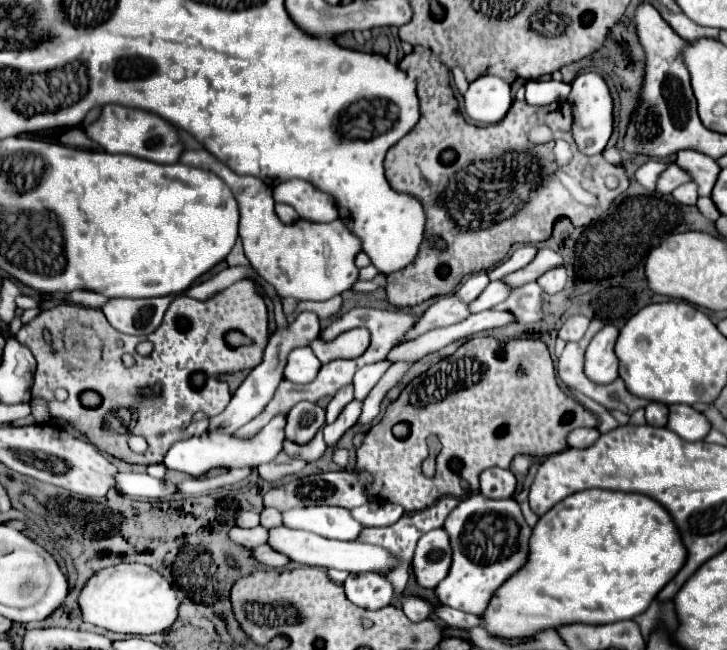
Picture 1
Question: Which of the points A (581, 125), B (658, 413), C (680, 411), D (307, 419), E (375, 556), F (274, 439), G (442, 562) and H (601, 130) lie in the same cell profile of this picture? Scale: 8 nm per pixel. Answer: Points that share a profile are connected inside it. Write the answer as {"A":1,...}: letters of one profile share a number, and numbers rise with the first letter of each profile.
{"A":1,"B":2,"C":3,"D":4,"E":5,"F":6,"G":7,"H":1}

